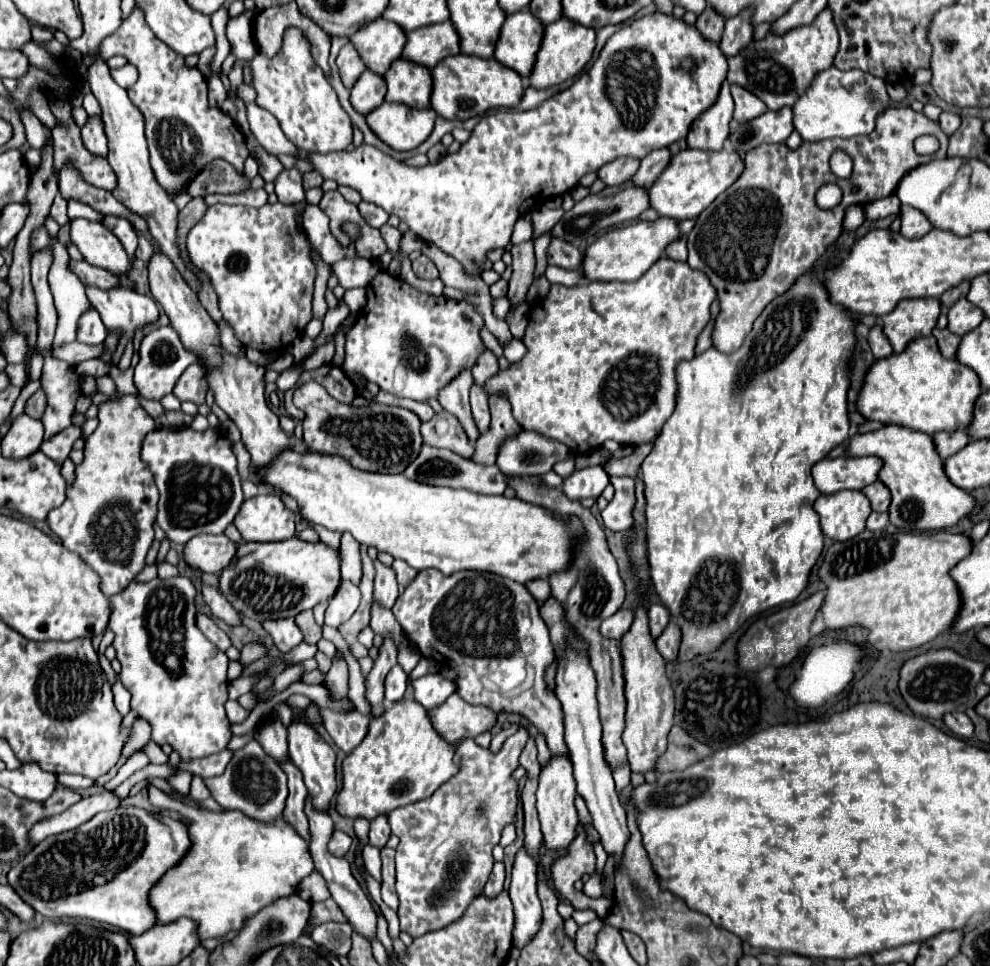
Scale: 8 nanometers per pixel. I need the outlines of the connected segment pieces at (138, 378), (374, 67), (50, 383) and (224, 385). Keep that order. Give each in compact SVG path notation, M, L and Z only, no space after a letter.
M159 326L151 330L141 342L139 364L135 366L135 388L139 396L145 400L161 400L165 394L173 390L183 370L193 362L197 362L197 356L183 348L177 332L171 326Z
M377 18L373 24L367 24L355 32L351 42L367 70L383 76L391 62L401 54L401 48L405 46L405 32L401 32L395 24L389 24L389 20Z
M51 348L43 350L43 376L41 388L47 396L47 410L41 418L45 426L45 438L67 428L75 410L75 400L79 398L79 374L71 372L65 360L53 356Z
M223 350L223 366L219 370L207 370L207 378L215 402L241 430L243 444L251 454L253 472L267 468L281 452L289 450L289 436L281 430L277 414L273 414L265 402L265 368L247 362L247 358L235 358Z

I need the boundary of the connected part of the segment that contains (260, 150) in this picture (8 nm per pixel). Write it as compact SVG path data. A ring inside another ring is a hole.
M250 134L247 138L247 146L250 155L259 163L258 174L265 182L273 182L284 169L282 163L276 156L269 154L262 146L260 146L253 134Z

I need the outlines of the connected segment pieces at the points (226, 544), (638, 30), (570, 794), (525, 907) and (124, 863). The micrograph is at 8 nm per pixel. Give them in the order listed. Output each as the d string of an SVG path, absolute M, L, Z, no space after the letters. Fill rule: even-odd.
M201 534L185 544L183 560L193 570L219 574L233 560L235 550L225 534Z
M653 12L631 20L605 42L599 58L581 76L583 84L577 82L567 92L563 90L559 98L549 98L527 112L487 114L457 154L447 154L435 164L423 168L405 166L367 144L353 152L309 152L307 162L325 180L351 186L365 202L375 202L387 214L395 214L423 242L431 242L447 256L453 256L467 276L481 276L487 254L497 246L509 244L513 224L521 214L541 206L545 198L571 192L583 174L597 172L607 162L623 156L643 160L653 150L685 138L693 120L717 100L725 76L727 60L719 44L707 40L695 26L673 14ZM567 94L571 94L571 102L565 100Z
M551 756L549 762L541 768L539 774L539 790L537 790L537 812L541 820L541 832L547 848L559 850L567 848L567 844L575 836L575 826L579 824L577 810L575 810L575 796L577 796L577 782L573 776L573 766L569 756Z
M525 846L515 856L509 896L515 906L513 942L523 948L541 924L541 904L537 898L537 860Z
M121 804L115 810L99 812L75 830L49 836L33 846L11 866L7 882L35 912L53 922L59 922L63 918L85 918L99 924L109 924L131 936L137 936L153 926L153 910L147 902L149 888L161 878L161 874L165 874L167 868L181 860L181 856L187 852L187 846L189 836L183 822L163 818L153 810Z

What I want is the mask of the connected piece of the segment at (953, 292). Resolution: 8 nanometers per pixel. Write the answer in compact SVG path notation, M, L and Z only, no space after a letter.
M969 282L959 284L957 288L951 288L949 292L945 292L945 294L939 298L939 302L941 302L943 308L951 308L951 306L953 306L959 298L963 298L967 292L969 292Z

